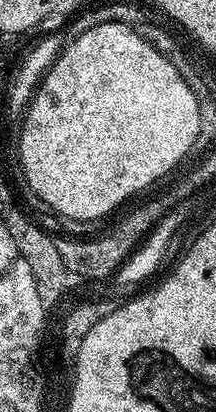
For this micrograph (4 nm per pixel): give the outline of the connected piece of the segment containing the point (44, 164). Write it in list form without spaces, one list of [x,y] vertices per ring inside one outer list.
[[[101,23],[87,32],[80,33],[74,39],[69,40],[65,47],[58,54],[58,58],[47,69],[34,95],[30,99],[21,116],[22,132],[18,135],[18,163],[22,166],[22,175],[30,186],[30,191],[42,203],[47,203],[58,215],[66,219],[83,219],[89,221],[93,215],[102,214],[110,210],[127,192],[134,191],[134,188],[142,187],[144,183],[163,180],[169,176],[170,164],[176,163],[179,156],[187,150],[188,145],[194,138],[196,130],[200,129],[197,124],[197,112],[195,108],[199,105],[187,76],[174,67],[170,58],[162,56],[148,43],[144,37],[138,35],[137,30],[128,23]]]

